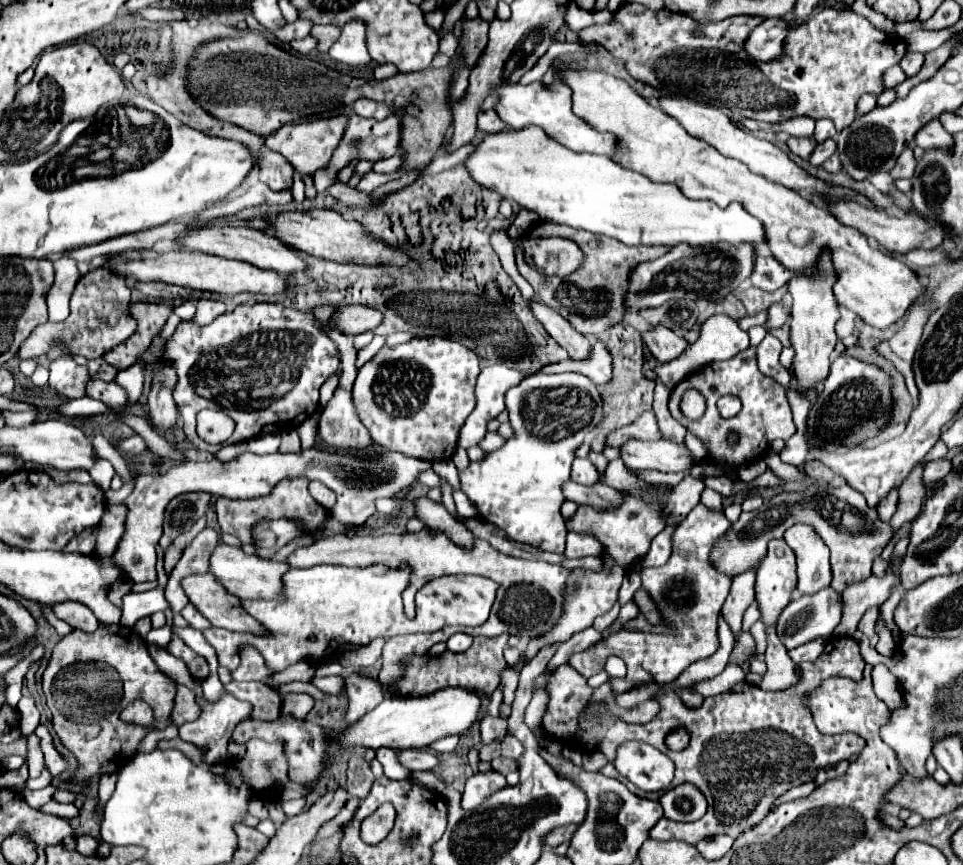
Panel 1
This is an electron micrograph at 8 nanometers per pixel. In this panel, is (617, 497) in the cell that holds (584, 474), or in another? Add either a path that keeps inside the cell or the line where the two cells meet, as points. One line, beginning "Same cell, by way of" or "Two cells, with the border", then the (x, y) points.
Two cells, with the border (570, 481), (585, 486), (594, 486), (595, 484), (598, 484), (601, 480)

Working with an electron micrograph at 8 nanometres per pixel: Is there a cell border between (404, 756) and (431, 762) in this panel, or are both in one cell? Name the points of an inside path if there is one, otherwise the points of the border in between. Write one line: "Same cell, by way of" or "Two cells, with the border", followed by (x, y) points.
Same cell, by way of (423, 758)

